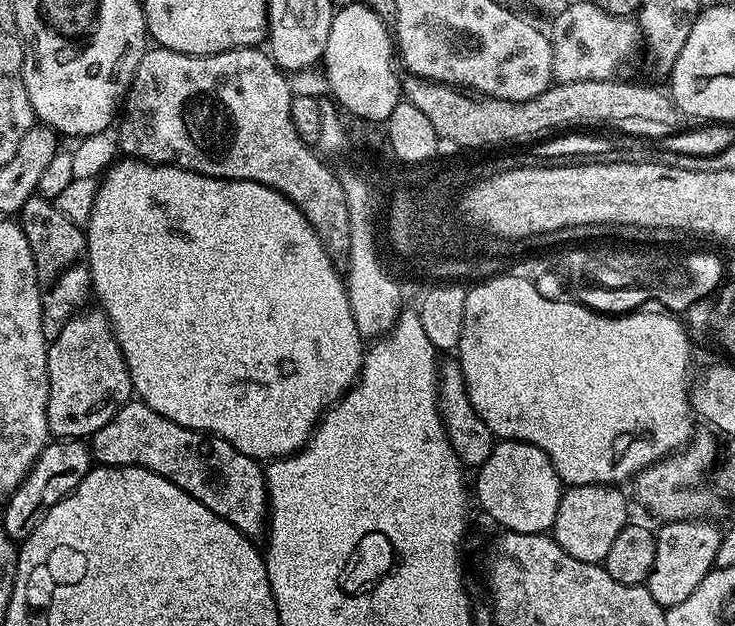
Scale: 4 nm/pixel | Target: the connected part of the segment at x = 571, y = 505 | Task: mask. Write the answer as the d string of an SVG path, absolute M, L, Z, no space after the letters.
M573 484L560 494L558 514L554 518L550 535L552 539L578 562L600 564L610 554L614 538L630 520L630 500L620 493L619 487L611 484Z

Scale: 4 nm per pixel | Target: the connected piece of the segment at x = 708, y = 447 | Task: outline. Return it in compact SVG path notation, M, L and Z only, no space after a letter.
M693 435L680 451L673 452L671 456L665 456L663 460L644 468L634 477L635 499L643 504L653 517L664 522L689 519L691 512L688 511L696 504L695 498L692 497L692 488L698 487L703 480L706 480L718 460L715 440L717 437L712 436Z

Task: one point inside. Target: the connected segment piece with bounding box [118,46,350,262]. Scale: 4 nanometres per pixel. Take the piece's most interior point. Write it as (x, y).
(227, 116)

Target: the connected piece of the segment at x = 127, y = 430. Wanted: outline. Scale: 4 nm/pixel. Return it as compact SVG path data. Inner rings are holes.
M136 398L120 408L106 426L92 433L90 447L97 465L144 468L174 482L174 486L214 510L214 514L233 524L245 536L256 538L259 532L261 535L262 521L270 512L265 469L221 436L184 428Z

